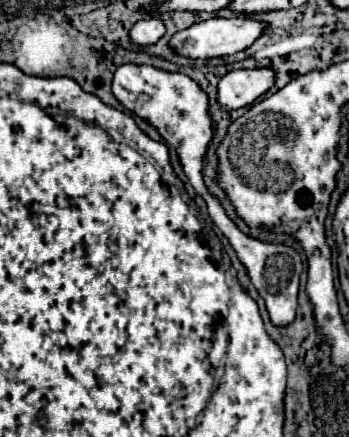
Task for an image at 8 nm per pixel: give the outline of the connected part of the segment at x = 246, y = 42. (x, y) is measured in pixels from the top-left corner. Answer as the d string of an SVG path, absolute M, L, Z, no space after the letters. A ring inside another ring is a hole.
M212 18L206 22L196 22L180 32L176 32L170 40L168 46L184 58L218 58L218 56L228 56L246 50L266 28L266 24L250 20L250 18Z

